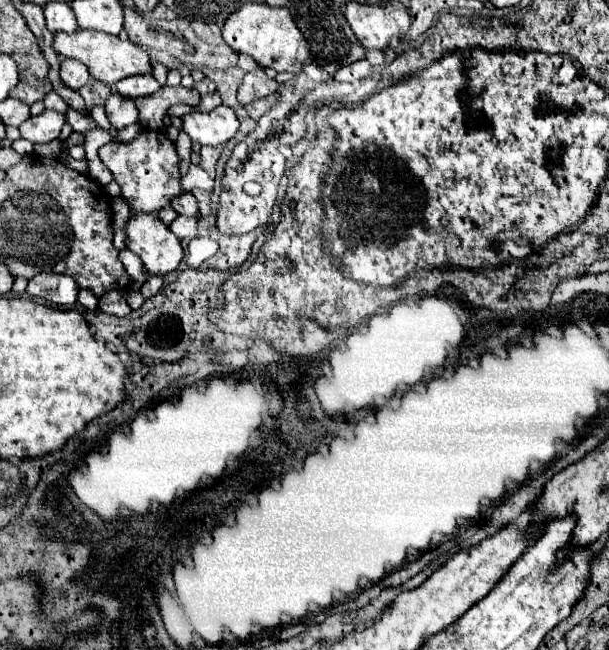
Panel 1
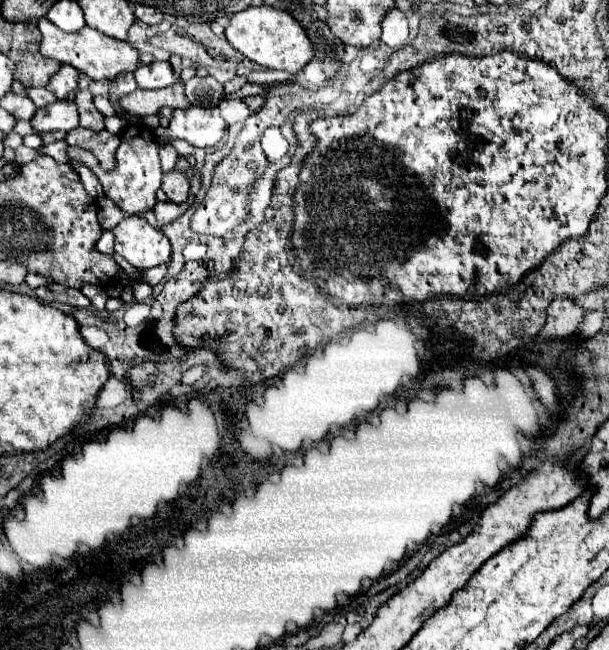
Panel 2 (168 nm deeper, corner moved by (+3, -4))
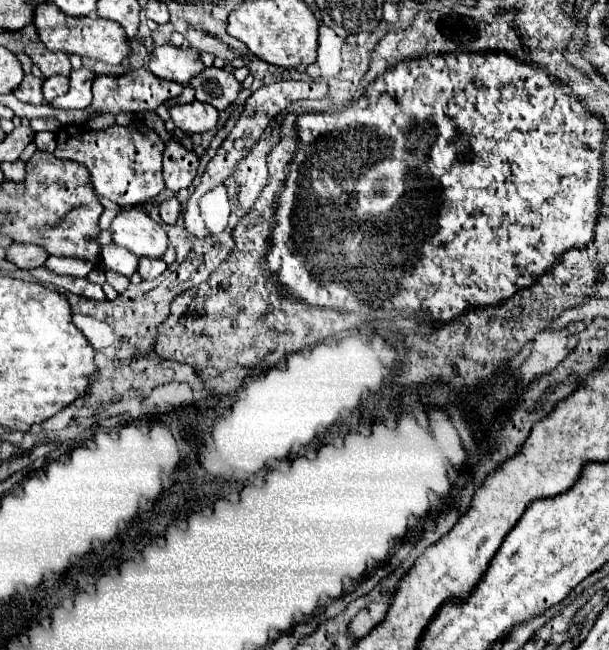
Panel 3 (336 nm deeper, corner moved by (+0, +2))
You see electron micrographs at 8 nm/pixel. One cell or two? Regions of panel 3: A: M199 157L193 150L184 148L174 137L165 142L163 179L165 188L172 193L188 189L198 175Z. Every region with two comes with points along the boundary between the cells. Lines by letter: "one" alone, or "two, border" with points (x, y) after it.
A: one

